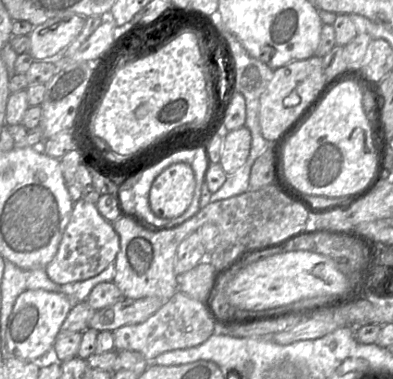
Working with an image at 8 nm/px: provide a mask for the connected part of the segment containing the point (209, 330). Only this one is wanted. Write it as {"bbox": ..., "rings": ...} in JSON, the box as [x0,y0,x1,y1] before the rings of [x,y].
{"bbox":[113,290,215,361],"rings":[[[178,290],[145,322],[122,326],[113,331],[114,350],[116,352],[136,351],[141,353],[147,361],[153,361],[167,351],[196,347],[204,343],[214,332],[215,325],[204,304]]]}

